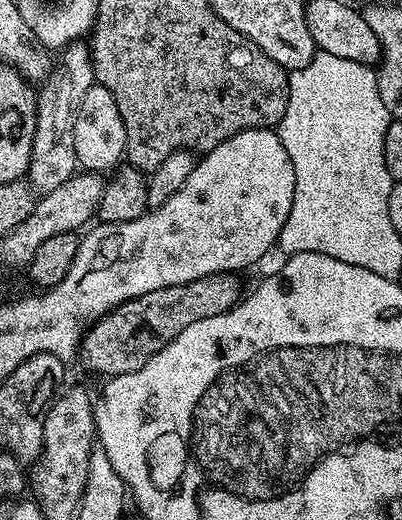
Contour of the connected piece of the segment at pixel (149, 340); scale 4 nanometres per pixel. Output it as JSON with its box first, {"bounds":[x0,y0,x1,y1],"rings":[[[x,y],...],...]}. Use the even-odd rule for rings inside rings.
{"bounds":[79,273,243,379],"rings":[[[236,273],[212,274],[203,276],[199,280],[191,280],[187,284],[175,284],[171,288],[159,288],[155,292],[147,292],[138,298],[127,300],[122,306],[117,306],[110,314],[105,314],[97,319],[88,330],[85,331],[79,347],[80,361],[85,361],[89,370],[97,374],[105,374],[106,379],[115,376],[123,376],[127,372],[135,372],[155,356],[155,352],[163,349],[168,342],[175,340],[183,328],[195,324],[195,320],[208,320],[211,316],[219,316],[237,305],[243,297],[241,282]]]}

